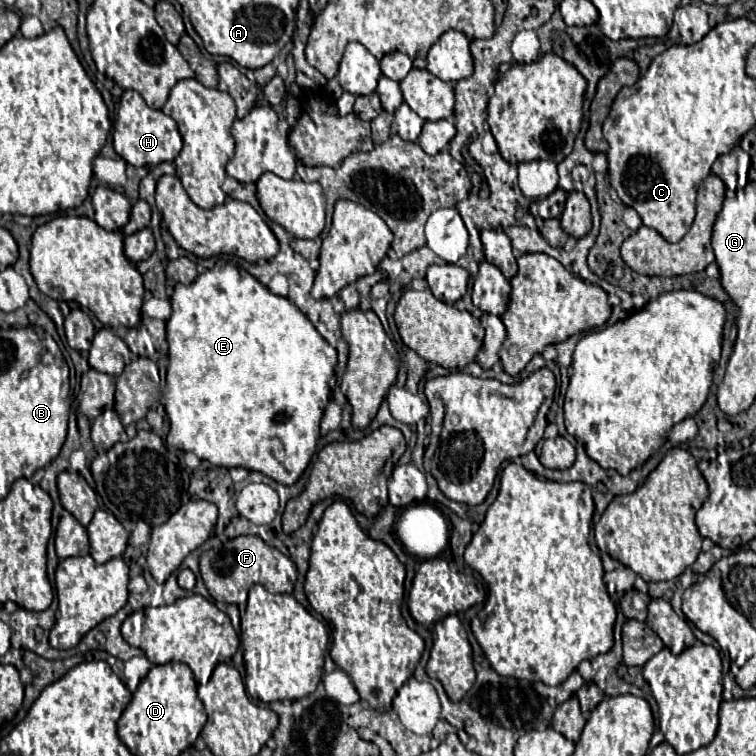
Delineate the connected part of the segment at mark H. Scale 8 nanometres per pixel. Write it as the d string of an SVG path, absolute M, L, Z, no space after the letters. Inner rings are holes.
M126 90L120 98L120 108L114 122L114 148L132 166L156 166L176 158L176 154L182 150L182 136L170 116L166 116L162 110L150 108L138 92Z

